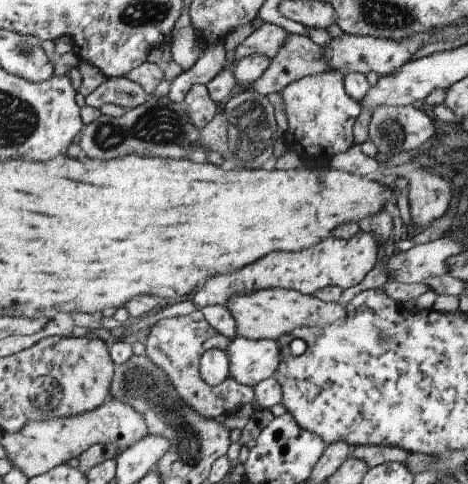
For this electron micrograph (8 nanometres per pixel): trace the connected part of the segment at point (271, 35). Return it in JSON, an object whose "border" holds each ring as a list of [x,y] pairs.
{"border":[[[262,23],[247,39],[234,47],[233,58],[238,62],[253,54],[263,54],[270,57],[271,61],[277,50],[283,45],[287,34],[281,26]]]}

